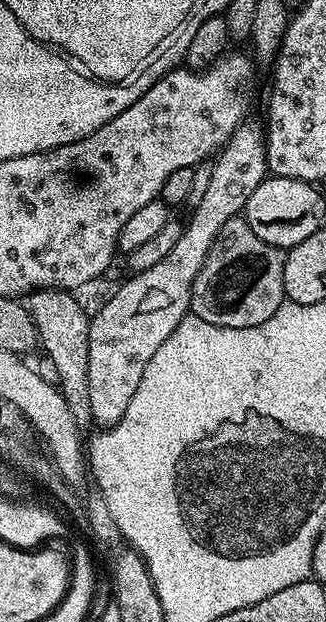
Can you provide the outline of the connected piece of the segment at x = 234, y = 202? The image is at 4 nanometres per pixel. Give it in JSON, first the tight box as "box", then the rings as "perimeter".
{"box":[89,122,269,426],"perimeter":[[[244,122],[240,124],[239,129],[232,134],[229,142],[214,157],[212,166],[212,177],[209,181],[209,187],[206,189],[202,201],[197,207],[190,209],[191,221],[183,224],[183,233],[181,238],[177,238],[177,246],[173,246],[173,250],[169,250],[169,254],[165,254],[165,258],[161,258],[161,262],[157,262],[157,266],[149,266],[149,270],[141,270],[134,273],[103,305],[99,308],[99,313],[90,317],[89,324],[89,401],[92,410],[92,418],[94,423],[99,426],[110,426],[121,422],[121,418],[125,414],[125,410],[129,410],[129,402],[133,402],[133,394],[137,394],[137,385],[141,383],[141,374],[145,374],[145,366],[149,366],[149,358],[153,358],[153,354],[157,354],[161,342],[165,342],[165,338],[169,338],[169,334],[173,334],[173,330],[177,330],[179,323],[183,321],[183,317],[188,315],[191,307],[191,284],[197,278],[197,274],[201,270],[201,266],[207,257],[207,251],[213,246],[213,242],[217,238],[217,234],[221,230],[221,226],[225,226],[227,220],[234,220],[243,211],[243,207],[249,202],[249,194],[253,194],[253,190],[257,190],[257,186],[261,186],[261,182],[267,179],[269,173],[267,171],[267,146],[265,143],[265,132],[262,127],[259,128],[252,122]]]}

